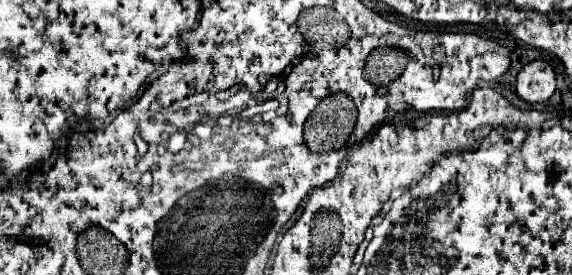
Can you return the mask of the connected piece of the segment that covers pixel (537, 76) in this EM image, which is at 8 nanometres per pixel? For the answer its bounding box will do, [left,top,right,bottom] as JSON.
[518,60,556,104]

